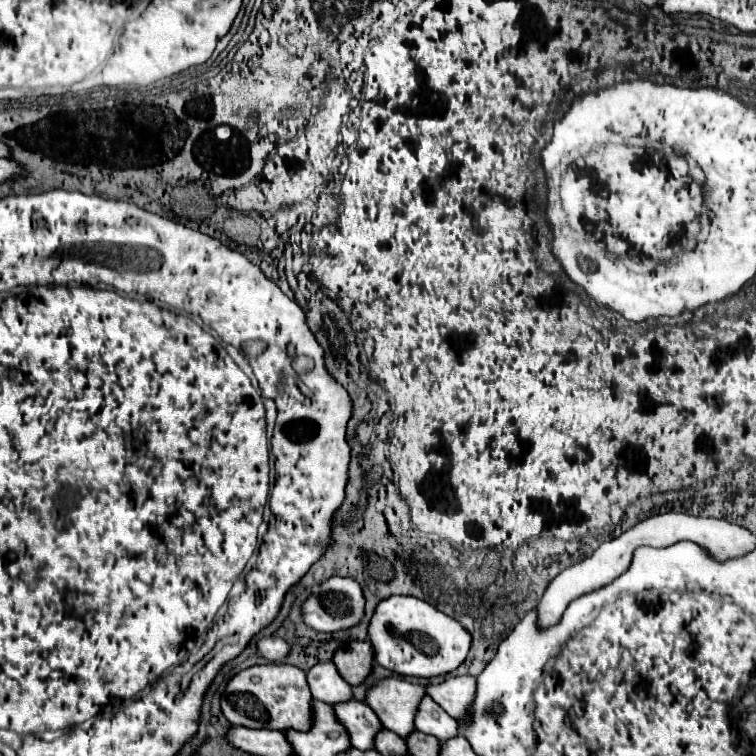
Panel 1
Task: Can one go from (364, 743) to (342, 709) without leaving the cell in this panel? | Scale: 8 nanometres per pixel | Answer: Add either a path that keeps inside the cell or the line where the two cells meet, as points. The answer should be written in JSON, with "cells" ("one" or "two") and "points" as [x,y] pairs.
{"cells":"one","points":[[359,726]]}

